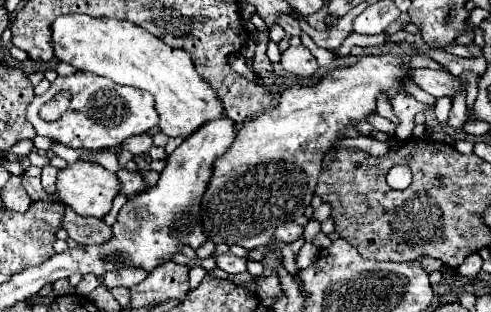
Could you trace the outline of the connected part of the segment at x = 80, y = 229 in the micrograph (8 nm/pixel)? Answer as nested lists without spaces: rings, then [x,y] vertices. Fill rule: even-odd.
[[[66,208],[66,214],[62,218],[62,228],[68,232],[72,240],[78,244],[102,244],[110,238],[112,230],[106,226],[104,220],[98,218],[84,218],[74,214],[70,208]]]

